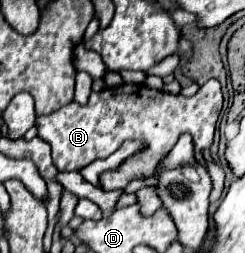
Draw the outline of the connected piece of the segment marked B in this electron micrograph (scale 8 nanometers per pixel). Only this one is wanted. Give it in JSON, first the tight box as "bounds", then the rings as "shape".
{"bounds":[38,78,222,190],"shape":[[[216,78],[208,80],[194,96],[168,94],[162,90],[152,90],[144,84],[122,84],[118,88],[104,88],[92,92],[88,104],[70,102],[60,110],[38,116],[38,136],[52,146],[52,160],[60,172],[78,170],[96,158],[110,156],[114,148],[120,148],[124,140],[140,140],[144,146],[124,160],[116,170],[102,174],[100,186],[104,190],[126,188],[128,182],[152,176],[158,162],[174,148],[178,138],[188,132],[194,140],[196,152],[210,150],[214,142],[218,114],[222,110],[222,86]]]}

